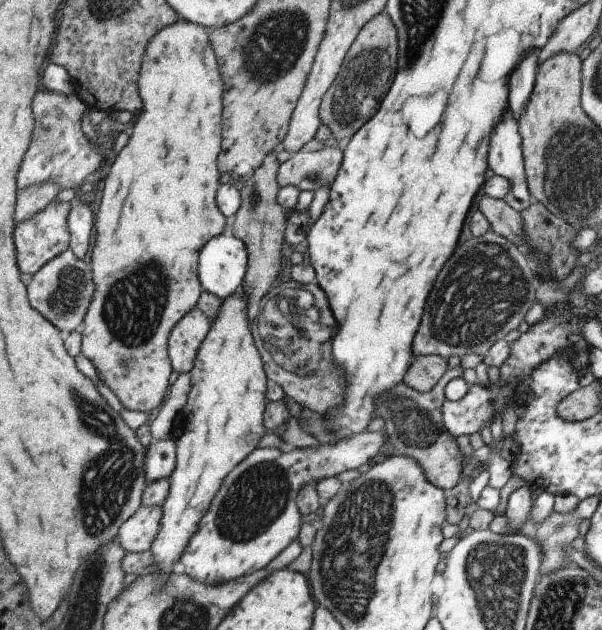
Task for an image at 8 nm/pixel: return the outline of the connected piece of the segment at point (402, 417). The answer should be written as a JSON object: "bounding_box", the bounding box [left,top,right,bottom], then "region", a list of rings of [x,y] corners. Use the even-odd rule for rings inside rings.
{"bounding_box":[374,366,463,491],"region":[[[459,366],[447,369],[429,392],[417,392],[400,381],[387,390],[388,392],[382,391],[374,406],[374,417],[381,418],[385,433],[389,436],[395,451],[413,458],[419,464],[425,479],[442,491],[457,484],[462,470],[463,456],[458,449],[456,437],[451,436],[443,428],[441,418],[441,405],[445,400],[443,387],[452,378],[461,377],[462,371]]]}

